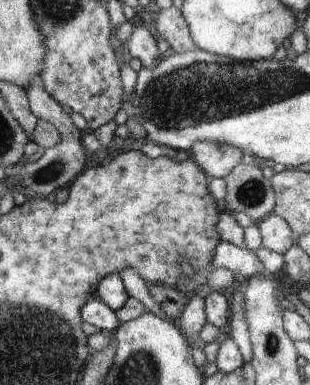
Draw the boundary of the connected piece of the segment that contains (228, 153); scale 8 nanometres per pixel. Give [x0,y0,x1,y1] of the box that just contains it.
[189,142,243,178]

